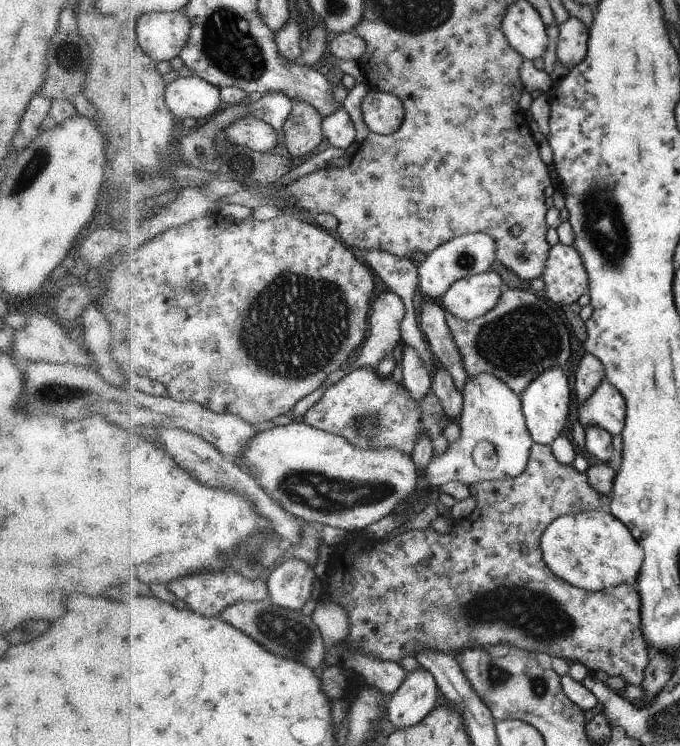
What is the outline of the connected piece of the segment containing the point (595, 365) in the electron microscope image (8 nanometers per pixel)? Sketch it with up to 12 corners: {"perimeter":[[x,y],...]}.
{"perimeter":[[586,353],[577,366],[578,408],[605,381],[604,366]]}

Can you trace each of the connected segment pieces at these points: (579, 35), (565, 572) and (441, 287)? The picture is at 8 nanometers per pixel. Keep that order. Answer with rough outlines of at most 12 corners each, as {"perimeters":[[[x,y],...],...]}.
{"perimeters":[[[574,16],[559,24],[557,60],[568,69],[586,56],[589,29]],[[602,510],[564,514],[537,546],[590,592],[634,587],[645,551]],[[484,232],[438,246],[418,265],[420,294],[443,298],[488,271],[497,240]]]}

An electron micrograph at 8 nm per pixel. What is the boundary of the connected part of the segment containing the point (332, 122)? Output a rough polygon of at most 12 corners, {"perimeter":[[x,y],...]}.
{"perimeter":[[344,107],[323,117],[328,142],[348,150],[358,136]]}

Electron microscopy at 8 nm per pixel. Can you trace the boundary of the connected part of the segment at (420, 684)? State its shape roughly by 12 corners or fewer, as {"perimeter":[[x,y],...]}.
{"perimeter":[[430,670],[406,672],[389,698],[393,729],[418,724],[440,700]]}

